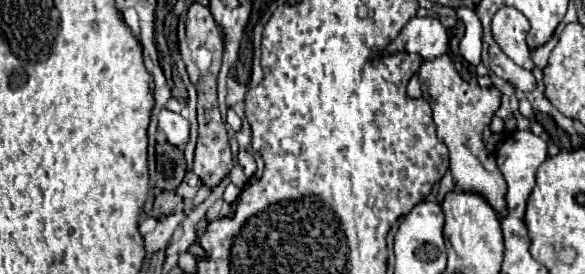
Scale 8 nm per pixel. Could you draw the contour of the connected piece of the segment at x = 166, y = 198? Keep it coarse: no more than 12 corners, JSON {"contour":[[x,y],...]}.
{"contour":[[161,192],[149,216],[163,220],[183,212],[183,198]]}

